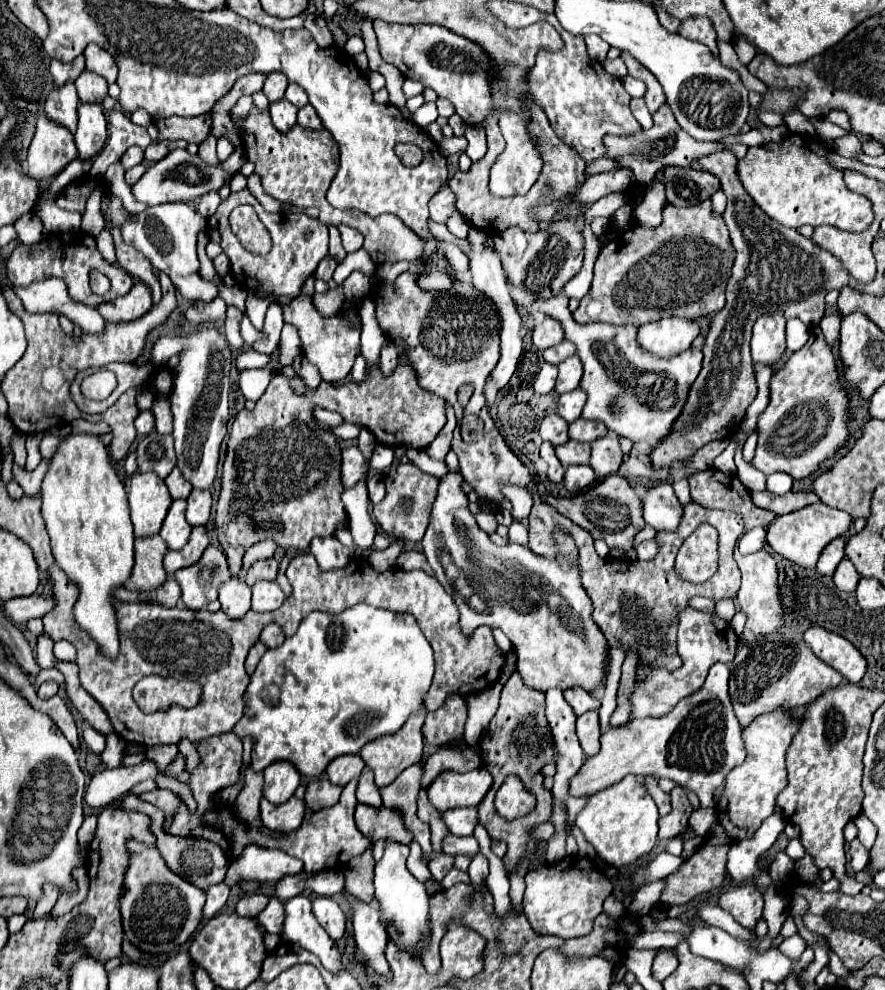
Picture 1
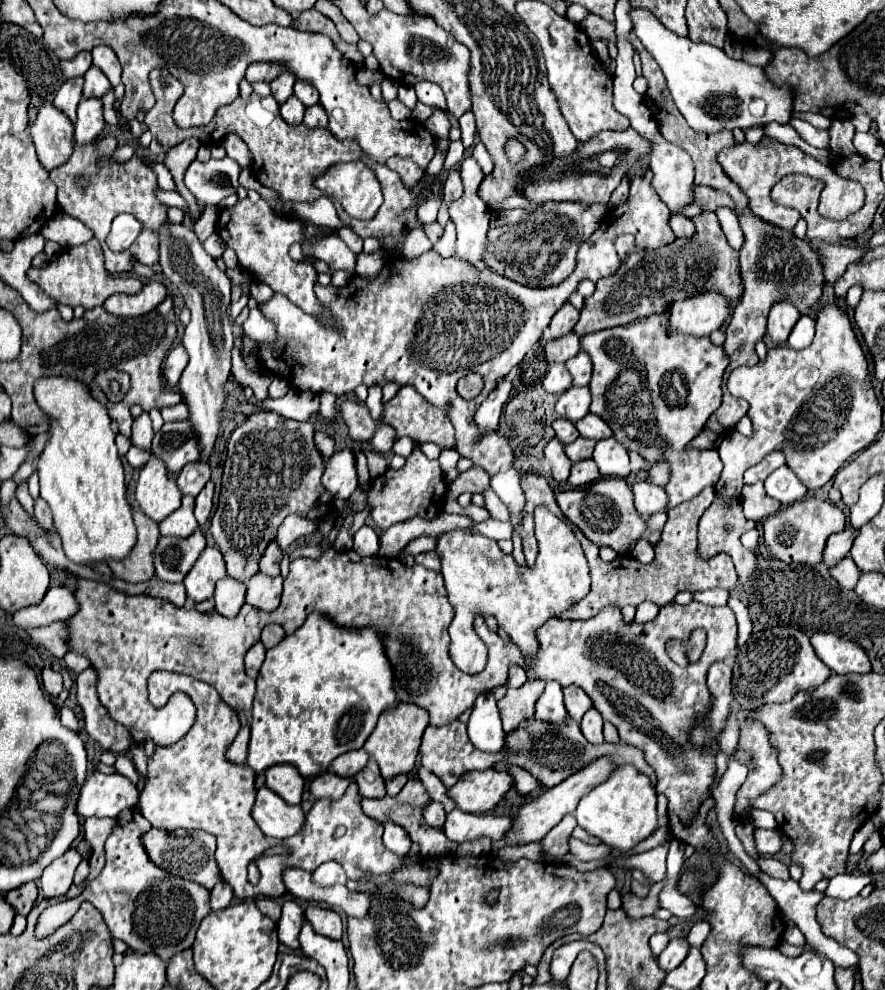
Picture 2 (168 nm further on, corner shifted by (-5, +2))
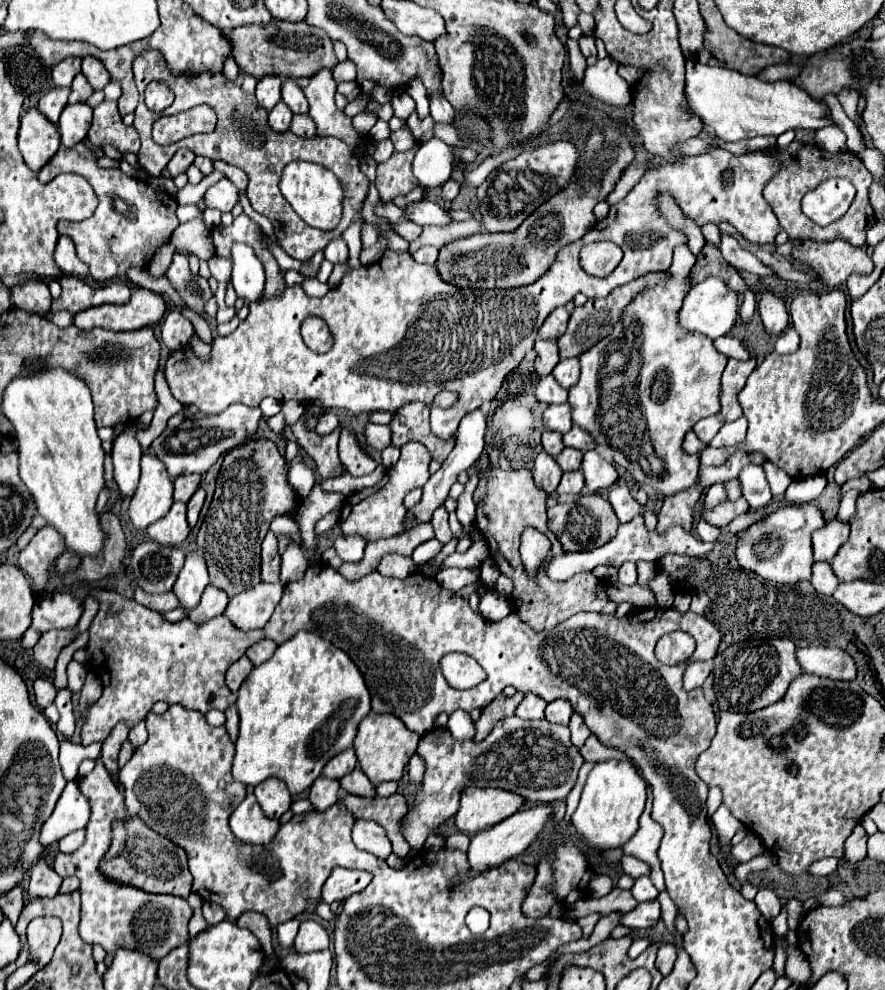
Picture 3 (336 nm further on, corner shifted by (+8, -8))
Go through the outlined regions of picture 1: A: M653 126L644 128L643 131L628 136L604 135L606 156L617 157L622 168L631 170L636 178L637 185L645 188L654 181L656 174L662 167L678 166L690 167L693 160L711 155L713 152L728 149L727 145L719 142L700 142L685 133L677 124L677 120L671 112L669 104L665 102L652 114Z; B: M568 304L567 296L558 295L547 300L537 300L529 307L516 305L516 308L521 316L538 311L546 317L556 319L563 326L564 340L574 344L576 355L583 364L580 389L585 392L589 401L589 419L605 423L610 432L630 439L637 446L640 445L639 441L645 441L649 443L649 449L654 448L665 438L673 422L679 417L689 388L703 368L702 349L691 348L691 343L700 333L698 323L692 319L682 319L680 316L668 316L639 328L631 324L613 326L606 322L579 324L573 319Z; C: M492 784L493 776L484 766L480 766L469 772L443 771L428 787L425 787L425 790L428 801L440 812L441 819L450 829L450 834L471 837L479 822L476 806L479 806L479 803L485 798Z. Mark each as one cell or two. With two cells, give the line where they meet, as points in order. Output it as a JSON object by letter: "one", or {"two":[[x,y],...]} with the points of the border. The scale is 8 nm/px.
{"A":"one","B":{"two":[[638,328],[636,330],[636,343],[657,357],[668,357],[690,348]]},"C":{"two":[[475,807],[462,806],[448,808],[440,812]]}}

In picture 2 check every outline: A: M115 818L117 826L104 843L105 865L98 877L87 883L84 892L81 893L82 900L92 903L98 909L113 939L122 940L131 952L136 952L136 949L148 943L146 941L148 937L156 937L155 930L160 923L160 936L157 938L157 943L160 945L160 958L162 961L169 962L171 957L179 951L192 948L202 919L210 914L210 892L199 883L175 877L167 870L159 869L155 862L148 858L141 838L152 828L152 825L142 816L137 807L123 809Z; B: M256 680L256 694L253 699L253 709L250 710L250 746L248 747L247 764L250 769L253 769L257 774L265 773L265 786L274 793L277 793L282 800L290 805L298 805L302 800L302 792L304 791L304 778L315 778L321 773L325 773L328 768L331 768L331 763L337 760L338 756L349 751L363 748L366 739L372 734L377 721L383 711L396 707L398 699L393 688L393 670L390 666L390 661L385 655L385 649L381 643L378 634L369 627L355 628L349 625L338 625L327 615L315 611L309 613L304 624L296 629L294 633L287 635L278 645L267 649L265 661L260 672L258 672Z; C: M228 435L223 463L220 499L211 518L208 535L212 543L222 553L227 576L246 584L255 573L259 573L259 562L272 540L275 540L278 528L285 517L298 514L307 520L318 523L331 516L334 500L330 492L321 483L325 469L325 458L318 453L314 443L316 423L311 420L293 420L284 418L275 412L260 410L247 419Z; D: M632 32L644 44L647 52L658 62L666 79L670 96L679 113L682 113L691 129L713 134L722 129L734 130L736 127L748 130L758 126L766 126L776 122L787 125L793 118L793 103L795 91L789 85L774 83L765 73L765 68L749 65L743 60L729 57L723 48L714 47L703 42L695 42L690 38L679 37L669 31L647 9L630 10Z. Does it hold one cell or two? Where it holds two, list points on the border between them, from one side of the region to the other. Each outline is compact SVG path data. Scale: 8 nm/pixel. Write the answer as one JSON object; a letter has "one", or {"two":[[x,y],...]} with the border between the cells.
{"A":"one","B":{"two":[[264,772],[273,764],[288,763],[303,778]]},"C":"one","D":"one"}

